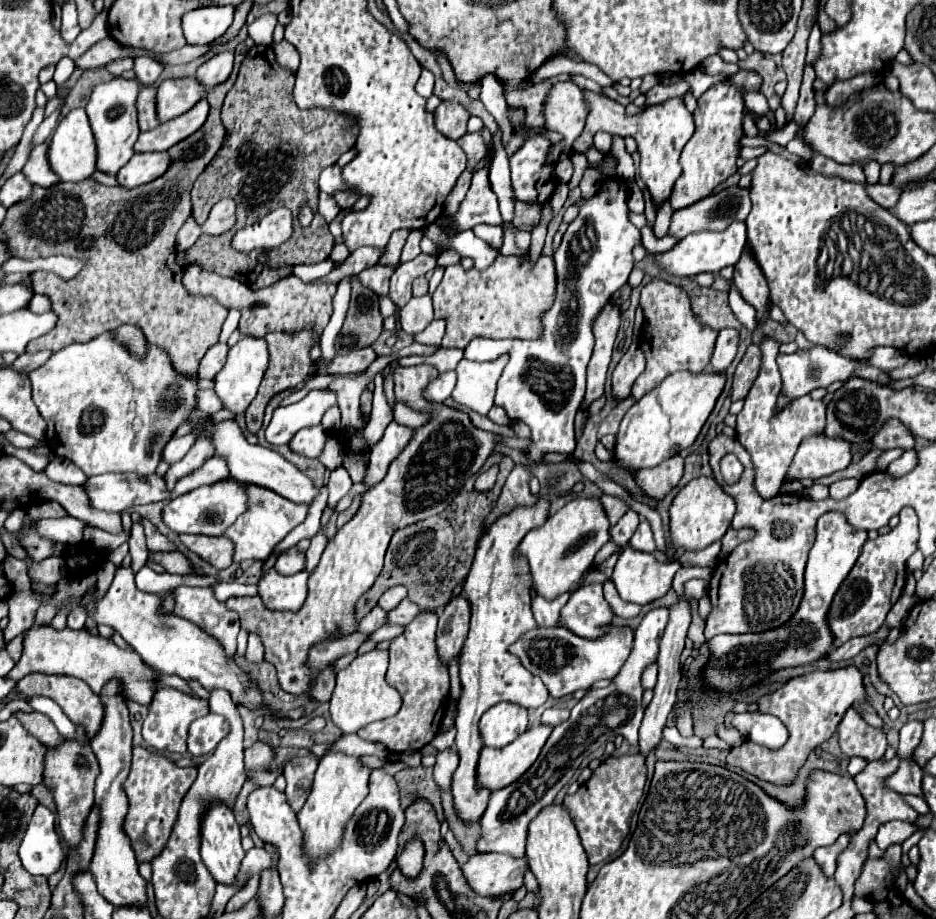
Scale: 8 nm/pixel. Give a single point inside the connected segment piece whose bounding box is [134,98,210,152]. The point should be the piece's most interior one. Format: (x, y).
(166, 135)

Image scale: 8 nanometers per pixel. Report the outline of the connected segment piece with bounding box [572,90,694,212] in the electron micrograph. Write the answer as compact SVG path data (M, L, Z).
M586 90L584 96L586 96L586 102L590 104L590 116L586 120L586 128L584 128L582 136L578 136L574 140L574 144L572 144L574 152L586 154L586 150L590 148L590 138L600 131L618 134L621 137L631 136L634 138L638 142L638 152L642 156L640 178L644 180L644 184L646 184L646 188L648 188L648 192L652 196L654 210L658 212L660 206L664 204L664 200L670 198L674 182L682 174L682 166L680 166L678 158L682 154L682 148L686 146L686 142L694 134L694 120L692 120L692 114L686 110L684 100L682 98L666 100L662 104L650 106L644 112L629 117L625 115L623 105L604 94L594 94L594 92Z

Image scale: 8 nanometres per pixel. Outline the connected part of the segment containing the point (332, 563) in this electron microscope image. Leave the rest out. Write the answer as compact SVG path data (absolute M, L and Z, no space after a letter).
M426 364L394 368L396 398L416 410L432 412L434 418L416 430L414 440L410 440L404 452L390 464L386 478L362 496L358 514L328 542L316 570L308 578L308 598L302 608L298 612L274 612L268 610L258 596L232 596L226 600L226 606L240 614L242 628L260 634L266 650L264 658L274 664L280 688L292 696L308 696L316 702L330 700L336 678L334 664L326 668L326 674L312 678L306 664L308 652L312 646L330 640L332 636L346 638L346 634L350 636L358 630L358 620L354 616L356 602L376 582L392 532L440 514L440 510L444 510L440 508L440 502L452 502L452 498L464 488L466 480L482 468L492 448L498 444L496 440L502 440L504 446L516 450L524 450L528 444L520 438L498 438L490 432L482 432L472 426L464 412L456 412L444 404L426 402L422 392L436 376L438 370L426 370Z

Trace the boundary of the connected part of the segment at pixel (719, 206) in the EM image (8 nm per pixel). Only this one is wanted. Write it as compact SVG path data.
M726 188L720 194L712 194L698 204L688 206L672 214L670 236L684 238L698 230L724 230L730 220L746 220L750 212L748 188Z

